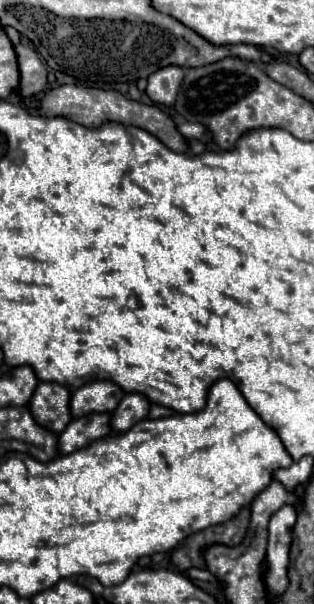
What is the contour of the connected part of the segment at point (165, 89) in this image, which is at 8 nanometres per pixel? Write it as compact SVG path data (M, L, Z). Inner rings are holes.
M167 66L157 70L155 74L149 76L149 84L147 84L147 96L155 102L155 104L163 104L163 106L173 106L177 90L181 86L183 80L183 72L179 66Z

